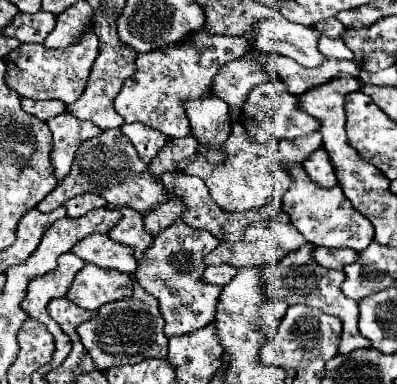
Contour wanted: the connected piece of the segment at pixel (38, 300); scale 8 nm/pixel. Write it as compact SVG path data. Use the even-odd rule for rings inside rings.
M67 252L67 254L59 256L59 264L57 264L55 270L31 280L31 284L27 286L27 296L21 302L21 308L27 312L27 316L41 322L53 334L55 346L57 346L55 366L59 366L69 356L71 340L69 340L67 334L61 332L57 322L47 314L45 306L49 304L49 300L63 298L69 292L69 288L75 280L75 274L83 268L83 264L85 262L79 256L75 256L73 252Z

